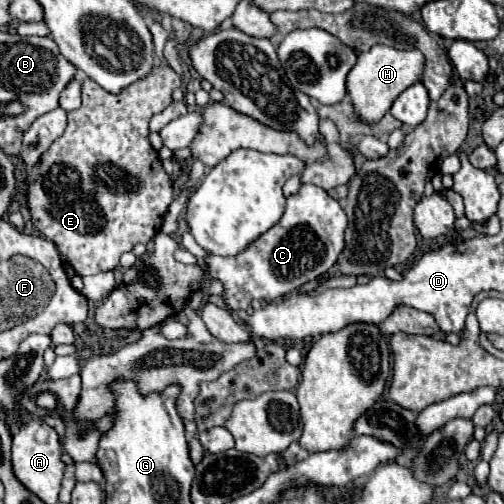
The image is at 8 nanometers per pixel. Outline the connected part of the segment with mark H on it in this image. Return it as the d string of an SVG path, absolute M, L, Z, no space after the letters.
M375 45L367 53L361 53L353 71L349 71L347 79L347 93L353 103L353 111L357 119L363 123L379 123L383 115L391 109L393 101L401 91L409 85L417 83L423 73L423 53L413 51L399 51L387 45Z

